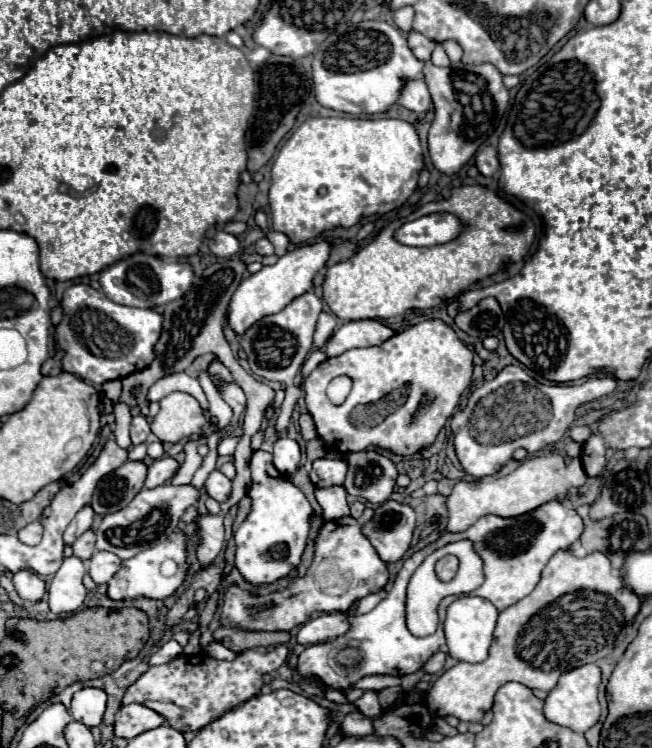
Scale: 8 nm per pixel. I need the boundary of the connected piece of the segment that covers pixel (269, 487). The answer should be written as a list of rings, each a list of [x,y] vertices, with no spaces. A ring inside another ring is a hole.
[[[254,451],[250,459],[250,471],[252,471],[252,483],[248,487],[248,495],[252,499],[252,509],[240,529],[234,533],[236,539],[236,567],[254,585],[260,583],[274,583],[280,577],[286,577],[294,567],[298,567],[302,551],[306,547],[308,539],[308,519],[312,515],[312,507],[304,493],[300,493],[298,487],[294,487],[286,475],[282,475],[274,463],[272,453],[268,451]],[[276,545],[288,547],[288,557],[284,559],[272,559],[272,549]]]

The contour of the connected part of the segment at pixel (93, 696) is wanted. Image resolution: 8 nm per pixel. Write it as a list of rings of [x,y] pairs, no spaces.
[[[86,687],[86,689],[80,689],[78,693],[74,693],[70,713],[76,721],[80,721],[88,727],[96,727],[102,723],[102,715],[106,711],[106,701],[108,701],[106,691]]]

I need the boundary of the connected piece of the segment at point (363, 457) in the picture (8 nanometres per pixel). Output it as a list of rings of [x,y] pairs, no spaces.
[[[374,449],[346,453],[344,457],[348,461],[344,489],[350,495],[362,497],[370,503],[384,503],[392,495],[398,469],[388,457],[380,455]]]

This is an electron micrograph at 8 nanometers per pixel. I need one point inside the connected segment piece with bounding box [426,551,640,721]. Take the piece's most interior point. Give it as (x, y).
(573, 616)

